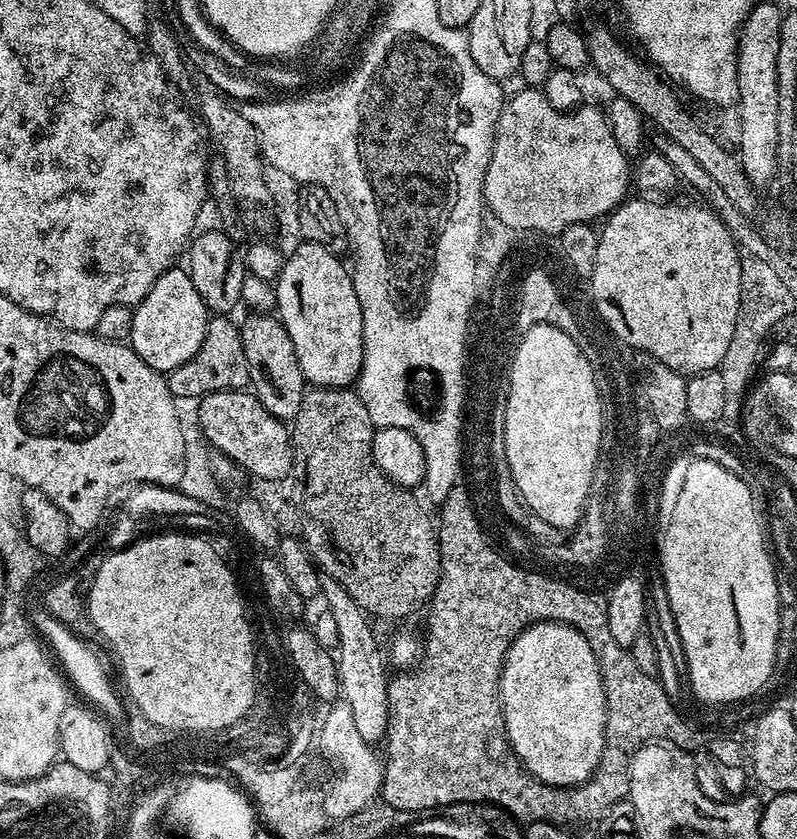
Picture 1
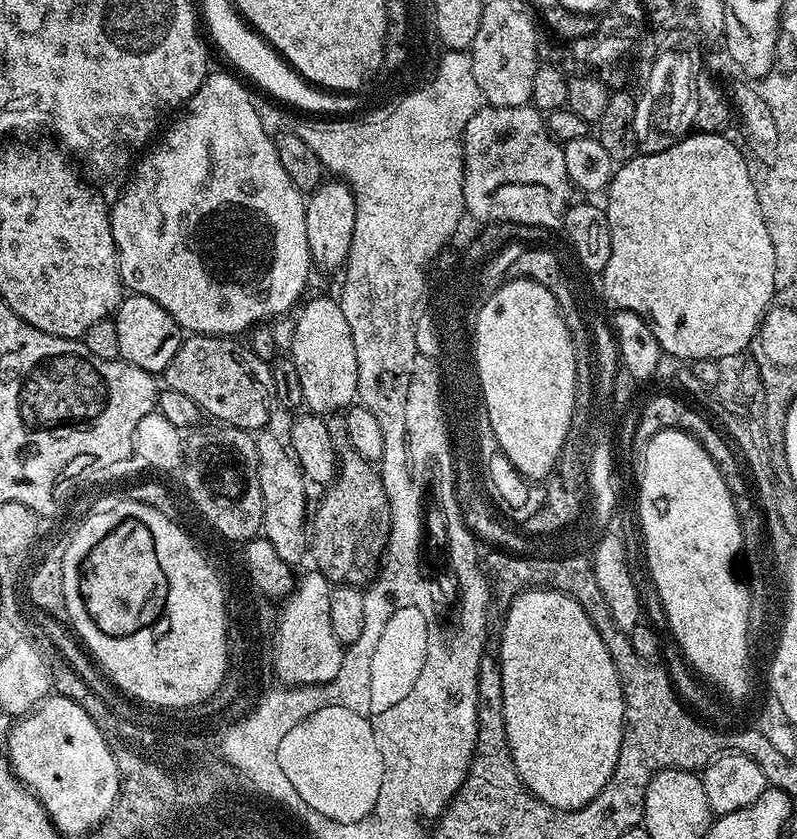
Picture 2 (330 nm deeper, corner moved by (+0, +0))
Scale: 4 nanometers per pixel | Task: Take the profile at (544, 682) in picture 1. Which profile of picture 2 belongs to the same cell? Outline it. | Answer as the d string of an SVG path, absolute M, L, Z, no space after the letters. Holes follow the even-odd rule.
M537 586L527 592L521 592L511 601L508 617L504 620L504 633L500 636L500 677L502 678L502 706L504 707L504 721L506 722L506 738L510 746L510 754L514 766L518 770L520 780L542 802L555 808L580 808L590 803L602 786L614 774L614 766L618 762L618 754L624 737L624 695L618 678L618 670L610 658L610 650L606 650L606 642L602 642L600 631L592 624L592 619L578 606L573 596L548 586Z

